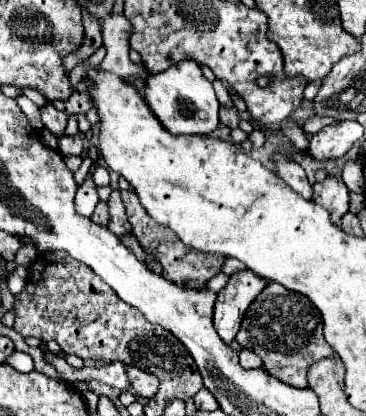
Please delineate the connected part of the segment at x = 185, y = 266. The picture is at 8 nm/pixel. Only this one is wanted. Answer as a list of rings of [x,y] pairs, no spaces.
[[[125,191],[121,195],[123,199],[123,205],[127,209],[127,219],[131,223],[131,229],[133,229],[133,235],[139,239],[143,251],[145,251],[145,263],[149,265],[151,261],[157,261],[163,269],[163,277],[181,285],[181,287],[191,287],[195,291],[203,291],[207,289],[207,281],[211,277],[215,277],[223,263],[225,263],[225,257],[221,255],[205,255],[205,253],[199,253],[195,249],[189,249],[187,245],[183,245],[177,235],[173,235],[173,231],[167,231],[167,227],[161,227],[157,221],[153,221],[147,211],[141,207],[137,195],[133,191]]]

